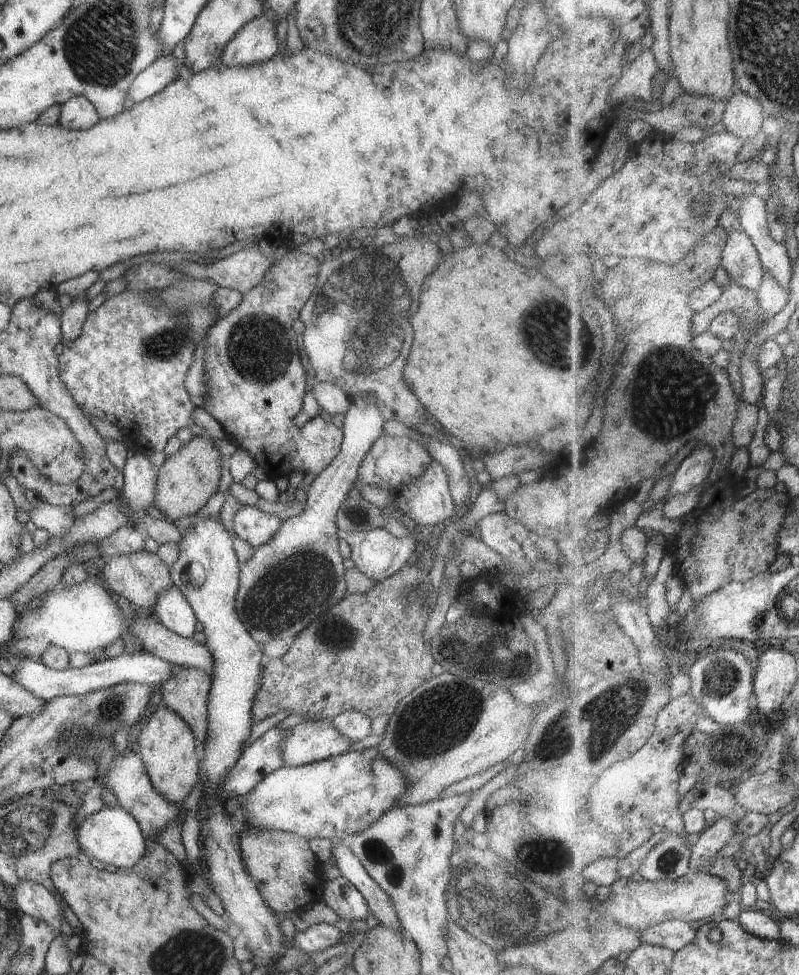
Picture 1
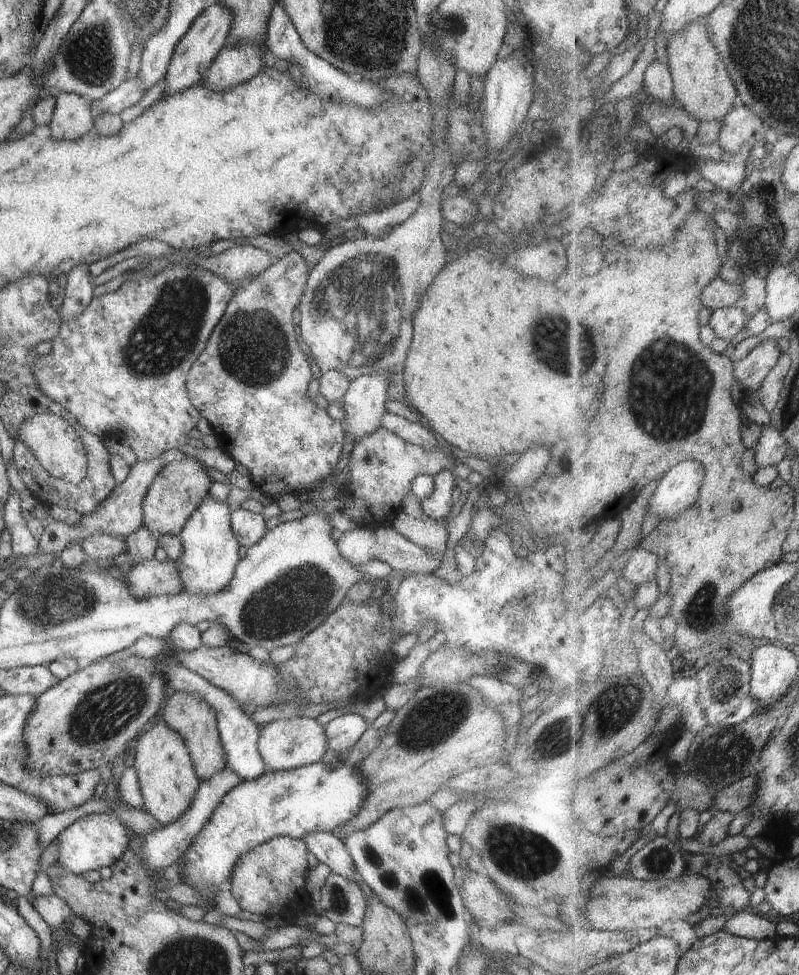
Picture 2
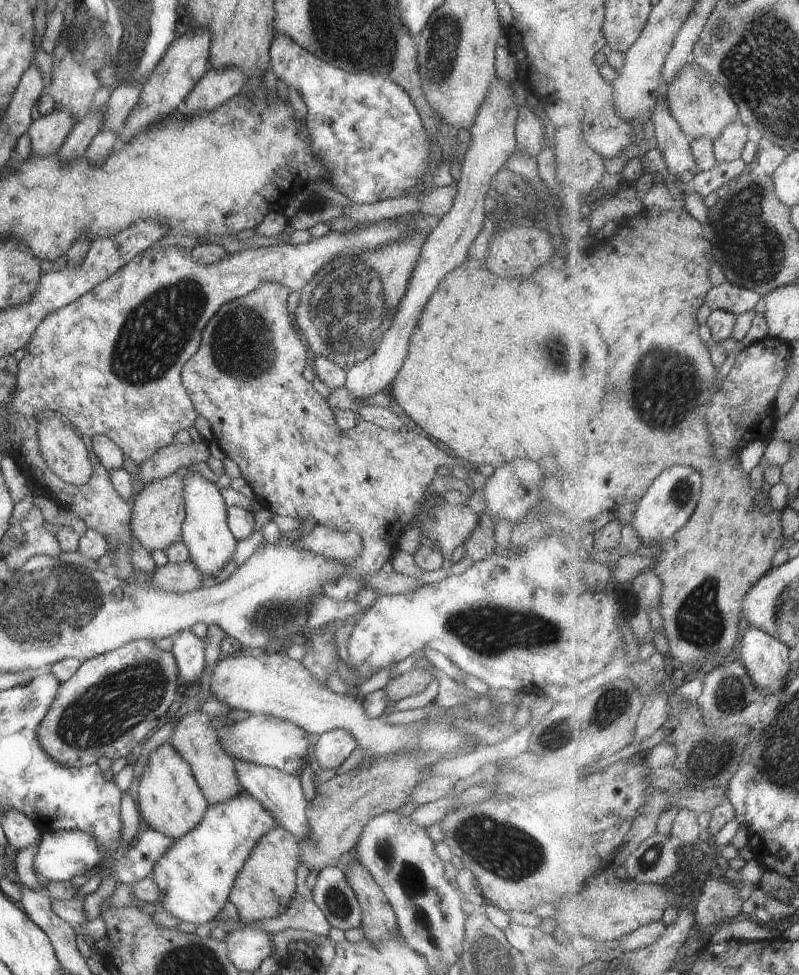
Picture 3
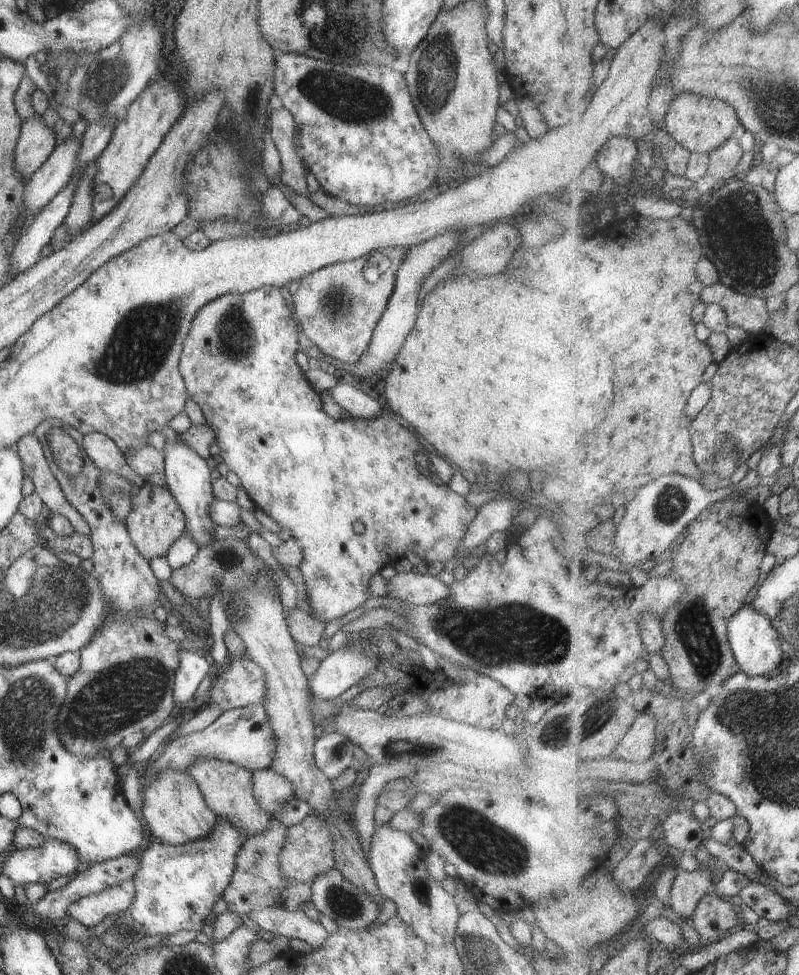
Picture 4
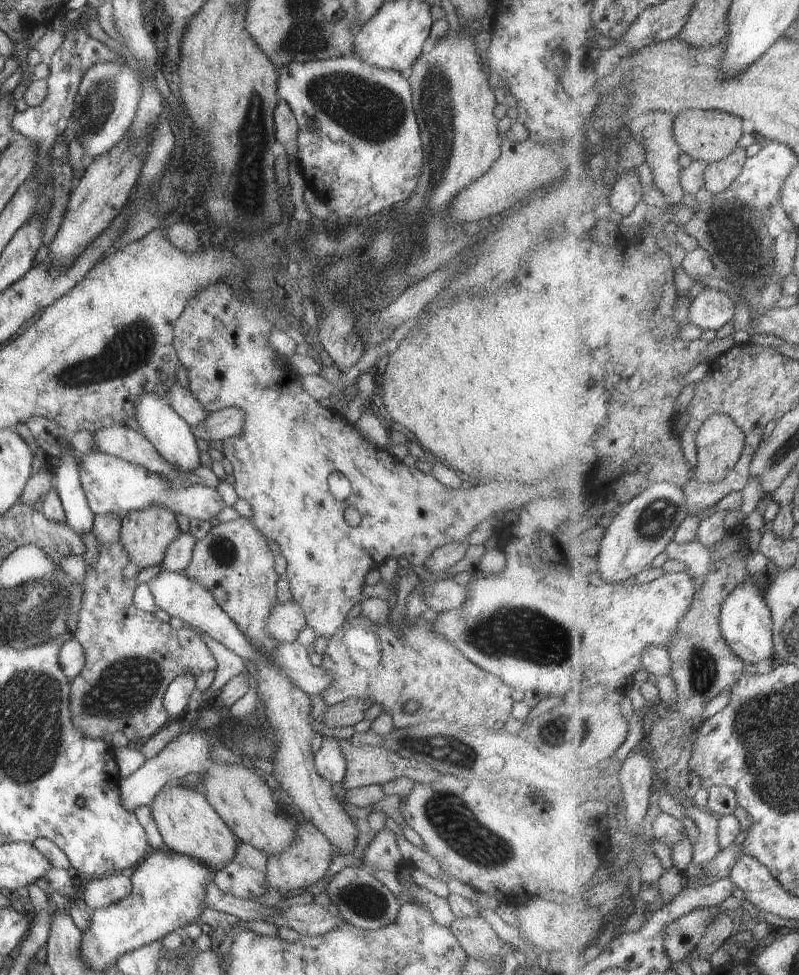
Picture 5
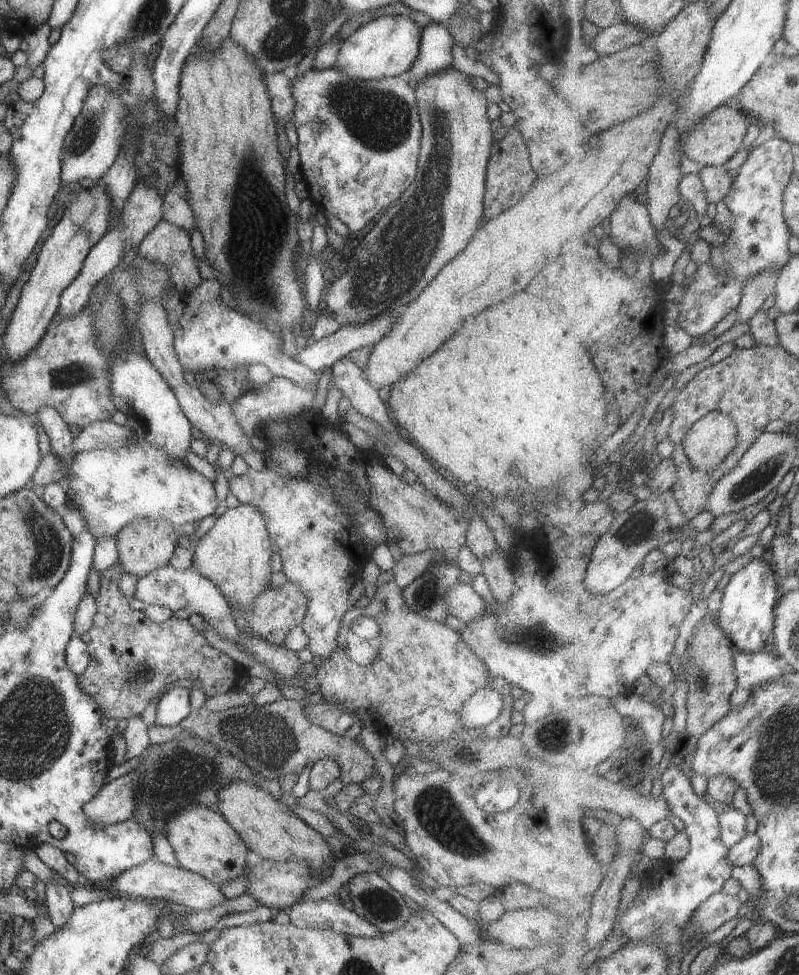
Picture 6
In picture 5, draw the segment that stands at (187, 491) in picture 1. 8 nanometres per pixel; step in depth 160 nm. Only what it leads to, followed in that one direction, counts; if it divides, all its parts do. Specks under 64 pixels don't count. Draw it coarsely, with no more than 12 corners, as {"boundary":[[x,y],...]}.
{"boundary":[[157,504],[121,516],[118,542],[138,570],[160,566],[179,536]]}

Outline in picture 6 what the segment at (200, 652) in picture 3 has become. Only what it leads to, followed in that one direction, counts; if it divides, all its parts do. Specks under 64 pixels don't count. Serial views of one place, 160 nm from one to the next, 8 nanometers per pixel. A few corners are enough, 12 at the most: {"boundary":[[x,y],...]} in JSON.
{"boundary":[[173,687],[155,707],[154,723],[179,724],[191,712],[188,689]]}

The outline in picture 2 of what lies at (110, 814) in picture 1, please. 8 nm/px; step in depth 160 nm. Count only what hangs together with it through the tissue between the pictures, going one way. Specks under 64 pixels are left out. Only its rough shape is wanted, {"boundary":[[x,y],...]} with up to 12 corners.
{"boundary":[[109,812],[83,816],[56,838],[55,864],[79,875],[113,866],[128,830]]}

